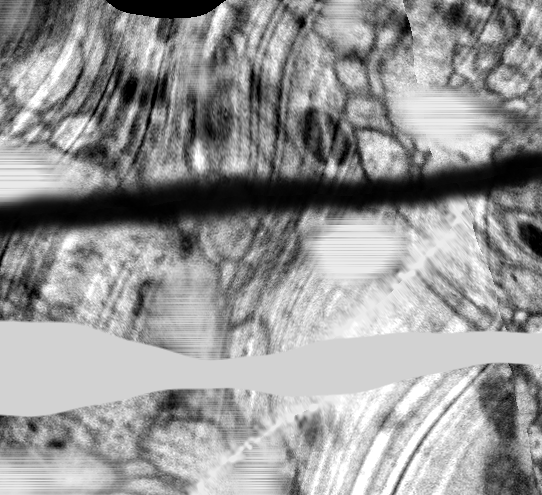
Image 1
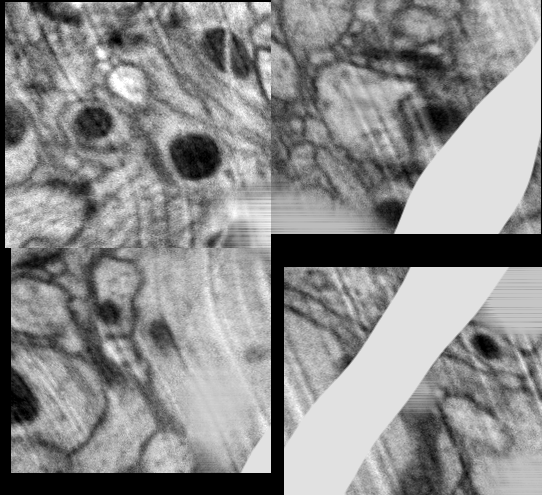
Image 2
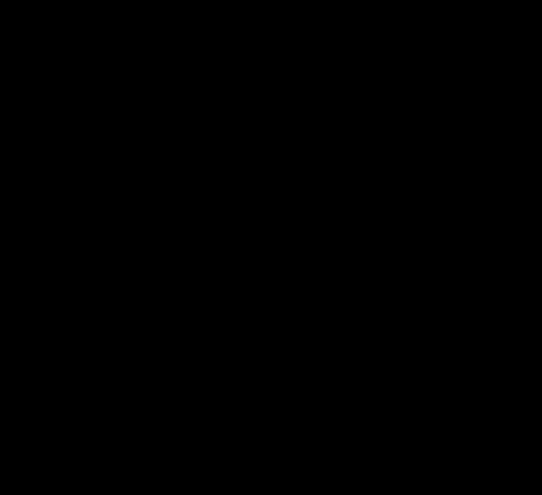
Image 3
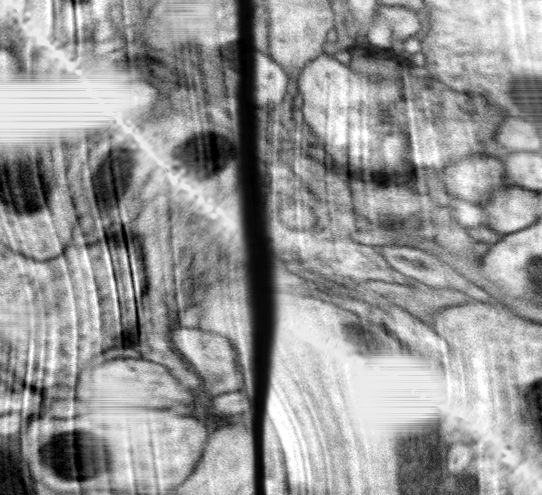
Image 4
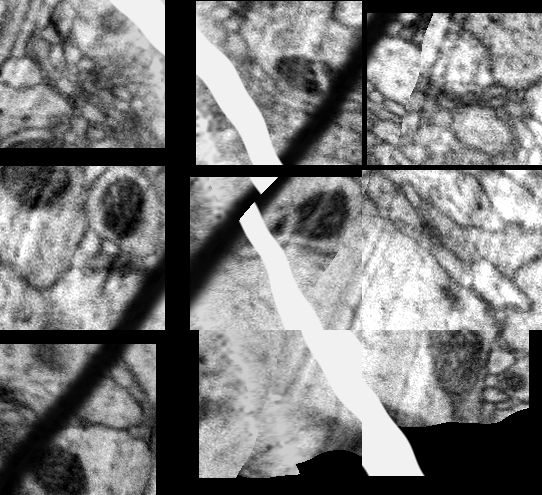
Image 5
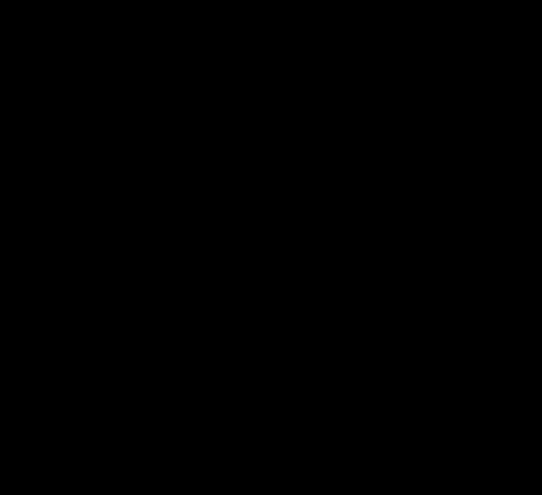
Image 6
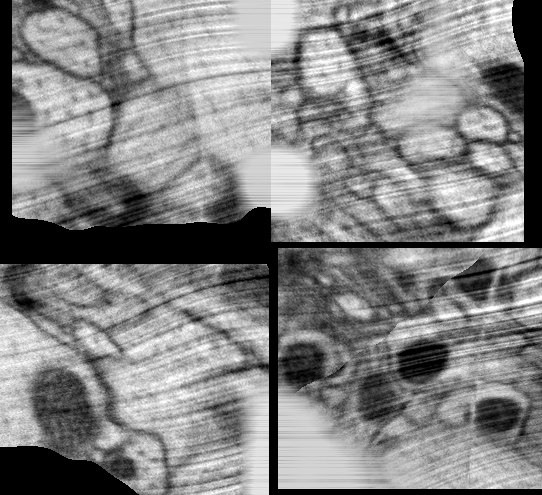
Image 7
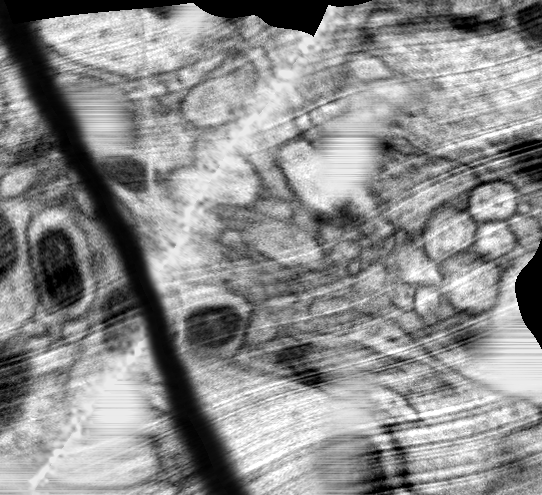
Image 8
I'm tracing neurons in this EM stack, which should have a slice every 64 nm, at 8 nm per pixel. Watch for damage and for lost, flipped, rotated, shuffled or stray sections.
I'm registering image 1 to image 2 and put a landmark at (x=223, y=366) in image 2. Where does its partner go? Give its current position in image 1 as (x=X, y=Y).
(x=360, y=441)

